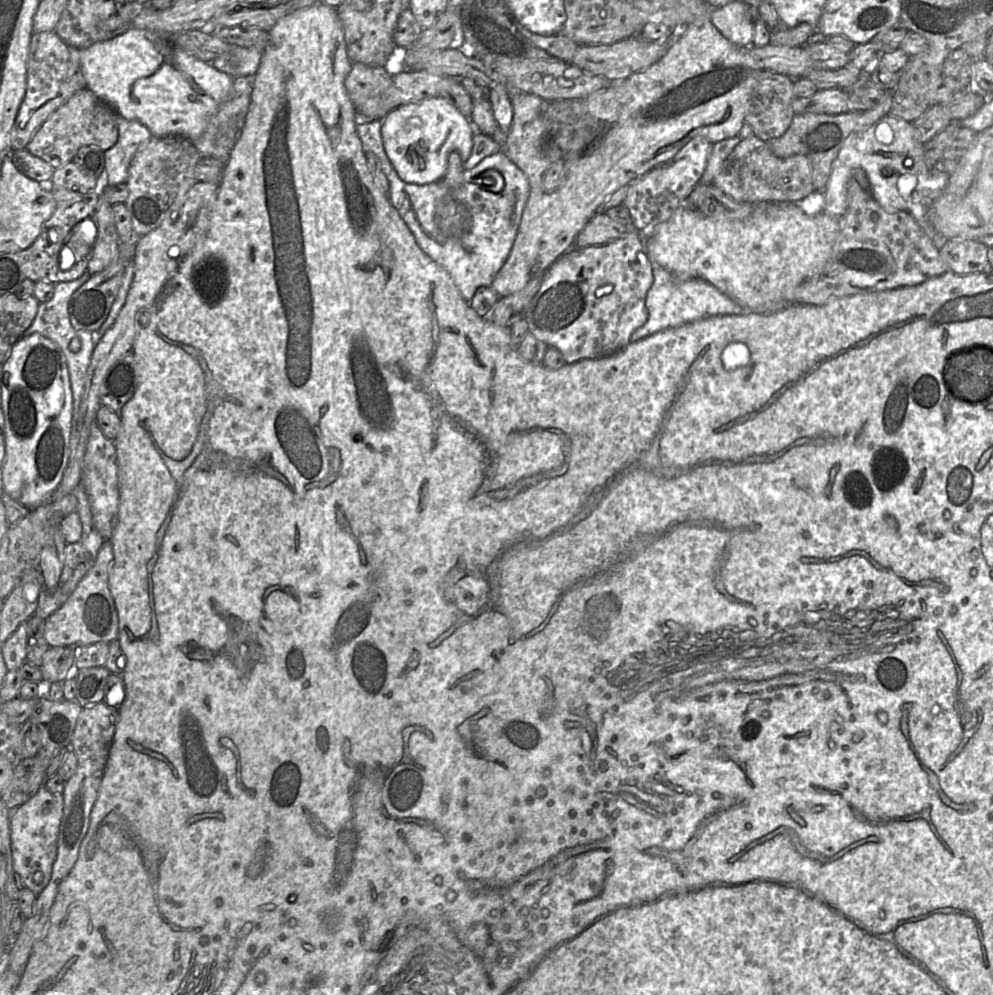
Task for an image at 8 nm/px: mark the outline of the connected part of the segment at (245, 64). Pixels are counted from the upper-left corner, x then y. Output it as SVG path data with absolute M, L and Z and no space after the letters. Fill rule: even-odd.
M235 44L228 45L228 51L211 62L218 71L224 72L233 79L238 77L254 77L256 74L262 53L259 48L240 47Z

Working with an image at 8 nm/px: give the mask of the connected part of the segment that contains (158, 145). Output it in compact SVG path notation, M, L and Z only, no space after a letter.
M152 136L135 153L126 184L129 196L125 201L136 236L158 228L183 205L190 188L197 183L195 167L201 155L192 141L183 136Z

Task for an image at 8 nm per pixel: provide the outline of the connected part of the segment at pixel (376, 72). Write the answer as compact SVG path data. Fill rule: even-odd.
M353 63L344 85L358 110L358 107L368 99L386 90L392 80L392 76L383 67Z

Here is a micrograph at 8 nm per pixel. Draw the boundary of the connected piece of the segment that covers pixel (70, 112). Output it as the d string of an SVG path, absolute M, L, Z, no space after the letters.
M80 89L36 130L26 148L54 169L62 167L73 160L82 146L95 145L103 151L114 146L118 140L117 115L91 90Z

